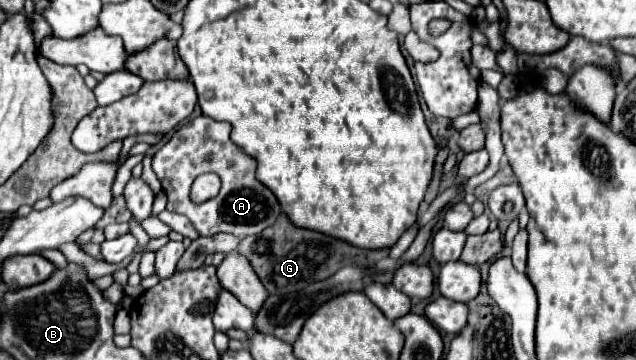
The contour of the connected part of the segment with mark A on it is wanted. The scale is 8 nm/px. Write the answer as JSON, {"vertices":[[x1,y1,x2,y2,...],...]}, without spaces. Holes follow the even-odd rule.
{"vertices":[[201,115,185,125,181,125,173,137,153,155,153,171,161,179,163,191,167,193,167,211,181,213,191,219,201,237,211,237,215,233,233,233,237,237,257,235,263,229,271,227,279,213,281,205,271,189,265,189,261,181,255,177,257,161,247,157,243,149,233,145,229,139,229,125,211,121,211,117],[203,173,217,173,221,177,221,191,217,197,195,203,191,199,191,185,195,177]]}

